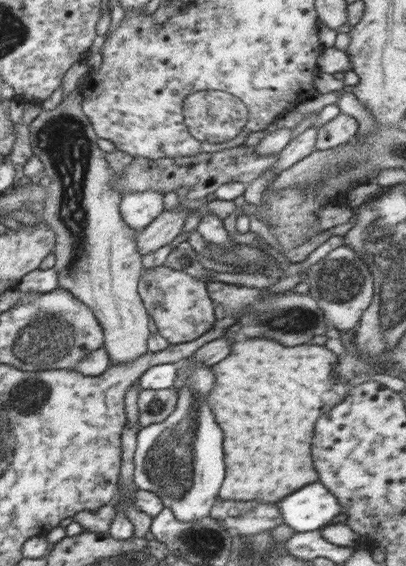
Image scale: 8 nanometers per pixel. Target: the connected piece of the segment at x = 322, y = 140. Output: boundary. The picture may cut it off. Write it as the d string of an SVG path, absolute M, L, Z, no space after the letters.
M339 114L318 130L315 150L335 150L357 136L358 121L347 114Z

